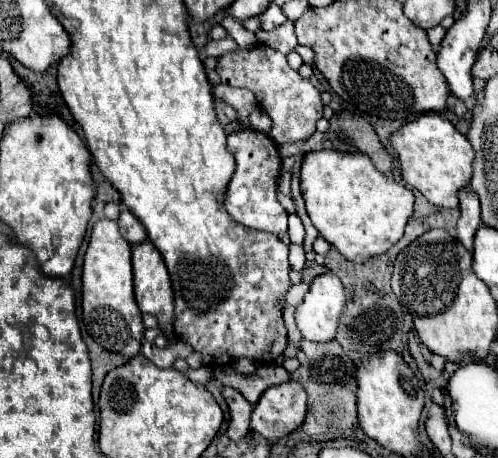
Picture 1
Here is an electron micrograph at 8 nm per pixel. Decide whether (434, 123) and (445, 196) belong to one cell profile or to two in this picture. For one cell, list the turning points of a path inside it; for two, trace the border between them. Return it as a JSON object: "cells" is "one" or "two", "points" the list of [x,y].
{"cells":"one","points":[[421,142],[436,170]]}

